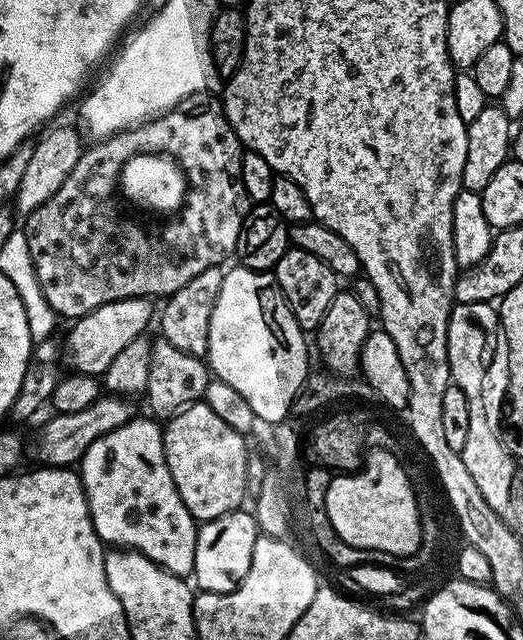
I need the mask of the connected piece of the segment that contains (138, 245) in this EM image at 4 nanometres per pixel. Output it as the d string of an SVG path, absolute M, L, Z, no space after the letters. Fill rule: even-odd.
M196 92L154 120L107 136L92 146L94 148L86 147L82 151L79 162L75 162L75 170L67 174L63 186L59 186L39 210L23 220L31 262L39 278L39 290L58 317L65 319L66 316L66 321L72 322L91 314L91 310L99 306L107 306L107 302L119 302L123 298L171 297L201 271L222 267L226 263L224 260L236 253L239 230L243 230L251 201L241 177L243 145L227 118L224 103L216 95ZM144 152L170 156L185 174L185 203L176 214L162 219L165 220L162 224L136 224L121 216L117 209L123 166L133 156Z

